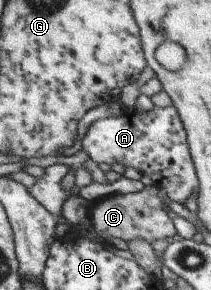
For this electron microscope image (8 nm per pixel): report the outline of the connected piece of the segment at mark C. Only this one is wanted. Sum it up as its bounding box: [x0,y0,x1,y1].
[91,185,176,245]

